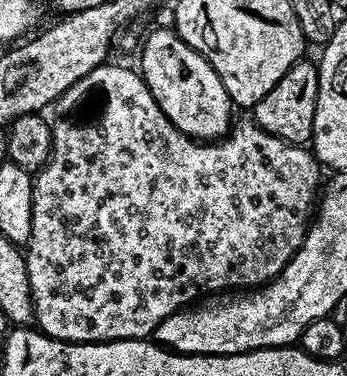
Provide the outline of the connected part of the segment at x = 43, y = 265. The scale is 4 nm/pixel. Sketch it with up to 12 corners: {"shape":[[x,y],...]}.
{"shape":[[134,66],[57,101],[25,244],[50,339],[283,272],[321,164],[190,139]]}

